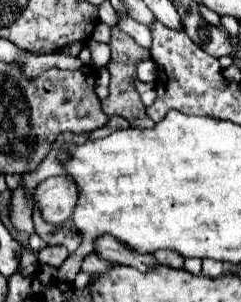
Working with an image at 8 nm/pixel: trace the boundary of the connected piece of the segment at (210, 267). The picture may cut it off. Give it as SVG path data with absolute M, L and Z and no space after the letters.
M204 259L204 261L202 261L202 273L208 275L208 277L218 277L220 273L224 273L224 263Z

